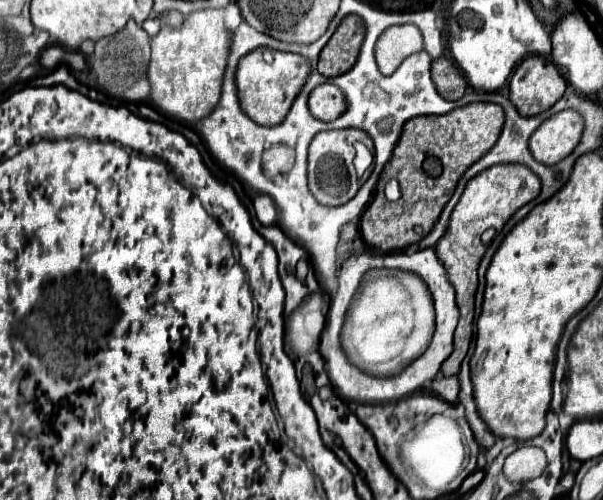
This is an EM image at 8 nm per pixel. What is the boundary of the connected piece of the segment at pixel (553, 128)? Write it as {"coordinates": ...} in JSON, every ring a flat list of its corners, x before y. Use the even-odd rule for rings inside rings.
{"coordinates":[[563,110,547,118,529,138,529,150,541,164,557,164,577,146,583,118,575,110]]}

